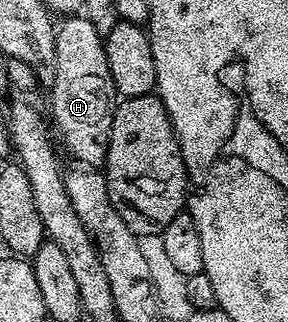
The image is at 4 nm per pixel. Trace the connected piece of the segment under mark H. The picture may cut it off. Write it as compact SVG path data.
M68 17L61 23L64 24L56 27L56 75L50 84L53 119L51 122L54 124L55 134L56 131L60 134L65 149L76 158L73 160L77 164L96 169L103 164L108 152L116 86L112 84L110 77L110 65L106 61L104 52L104 39L100 37L90 21L85 17Z

